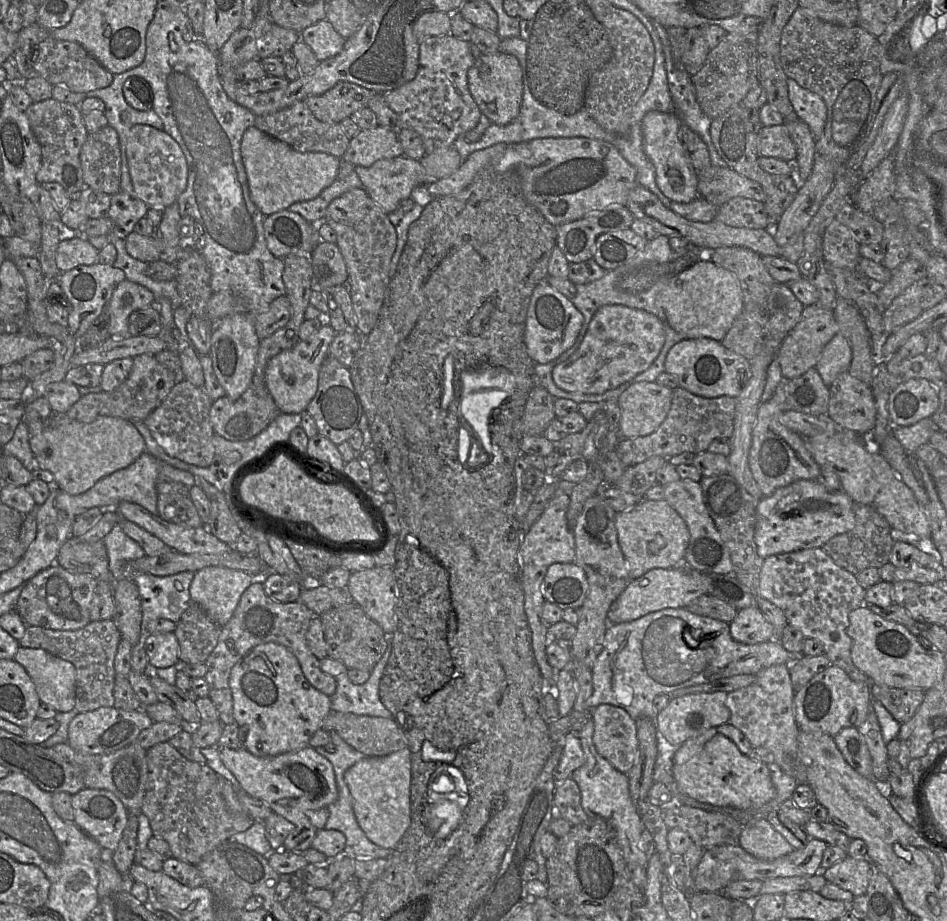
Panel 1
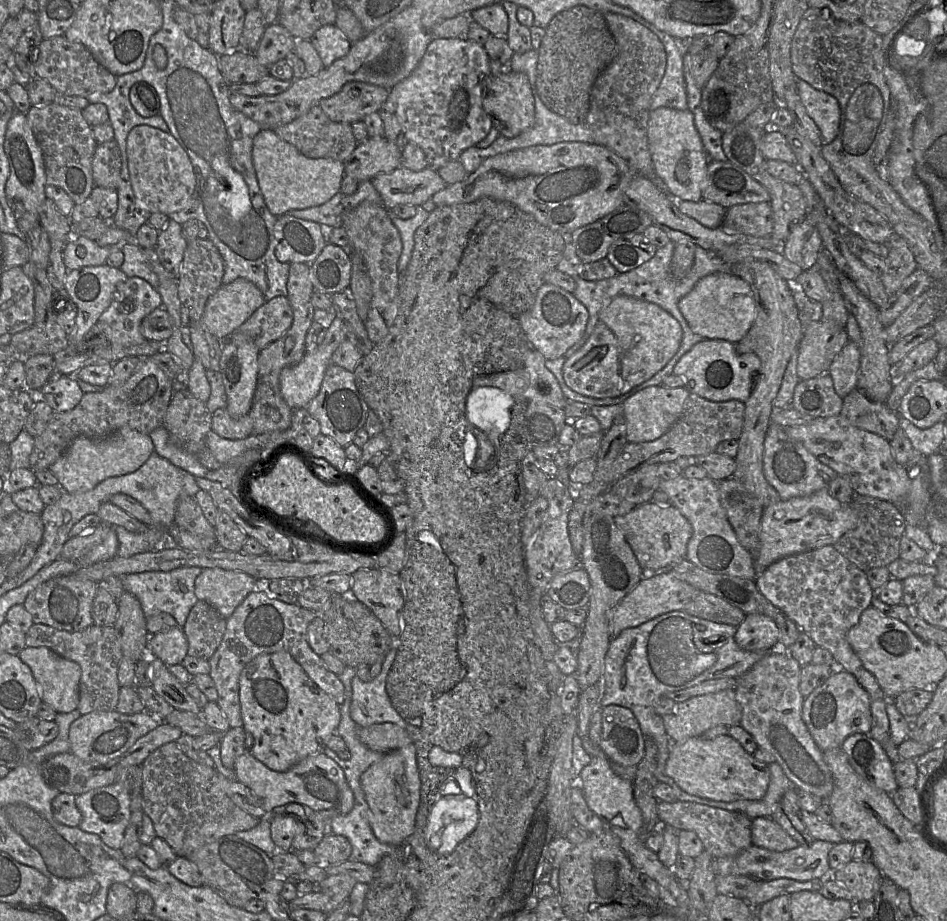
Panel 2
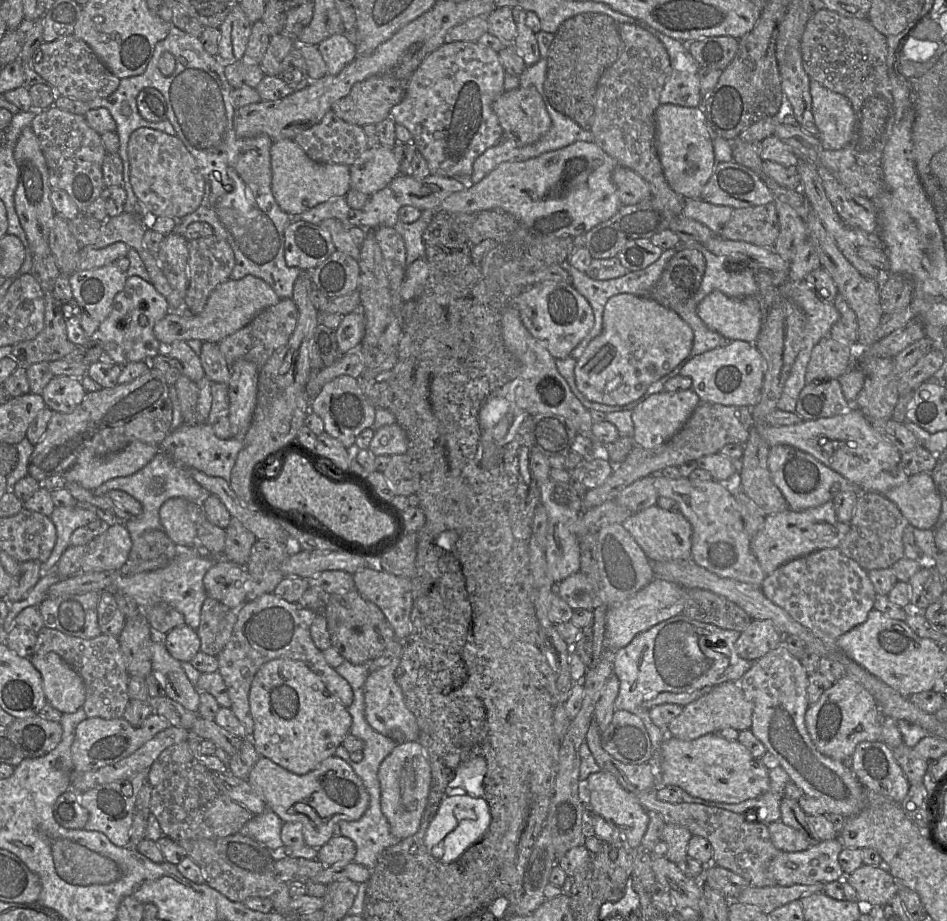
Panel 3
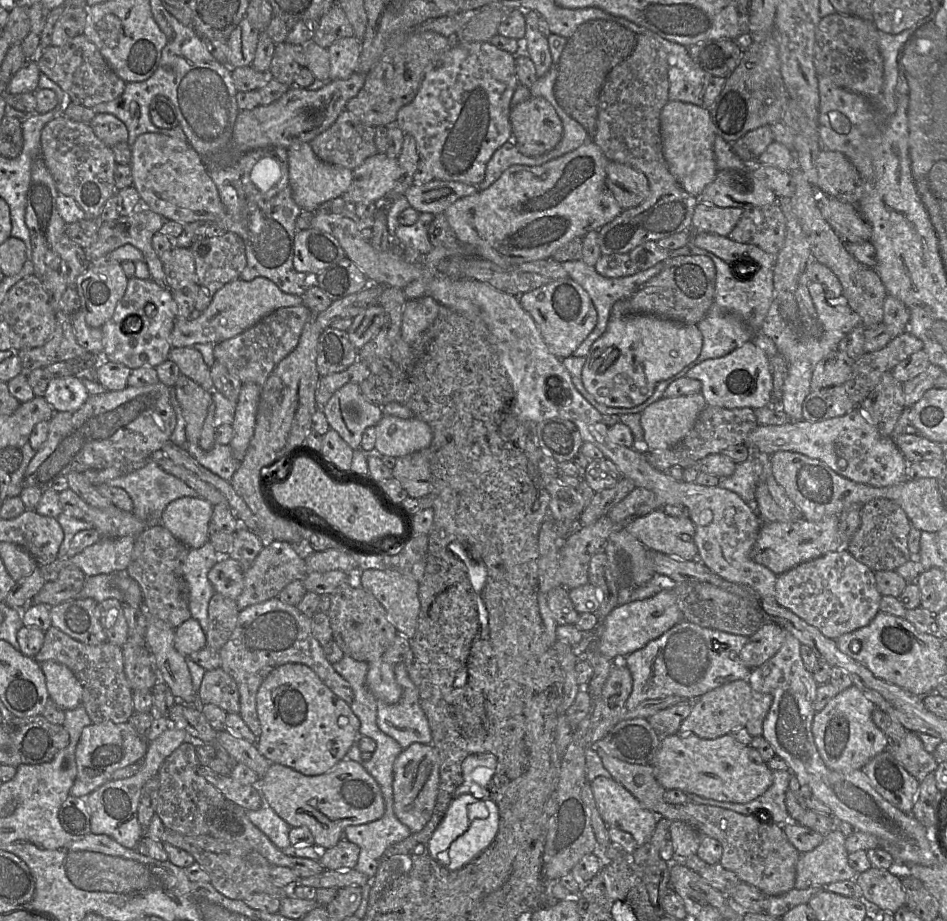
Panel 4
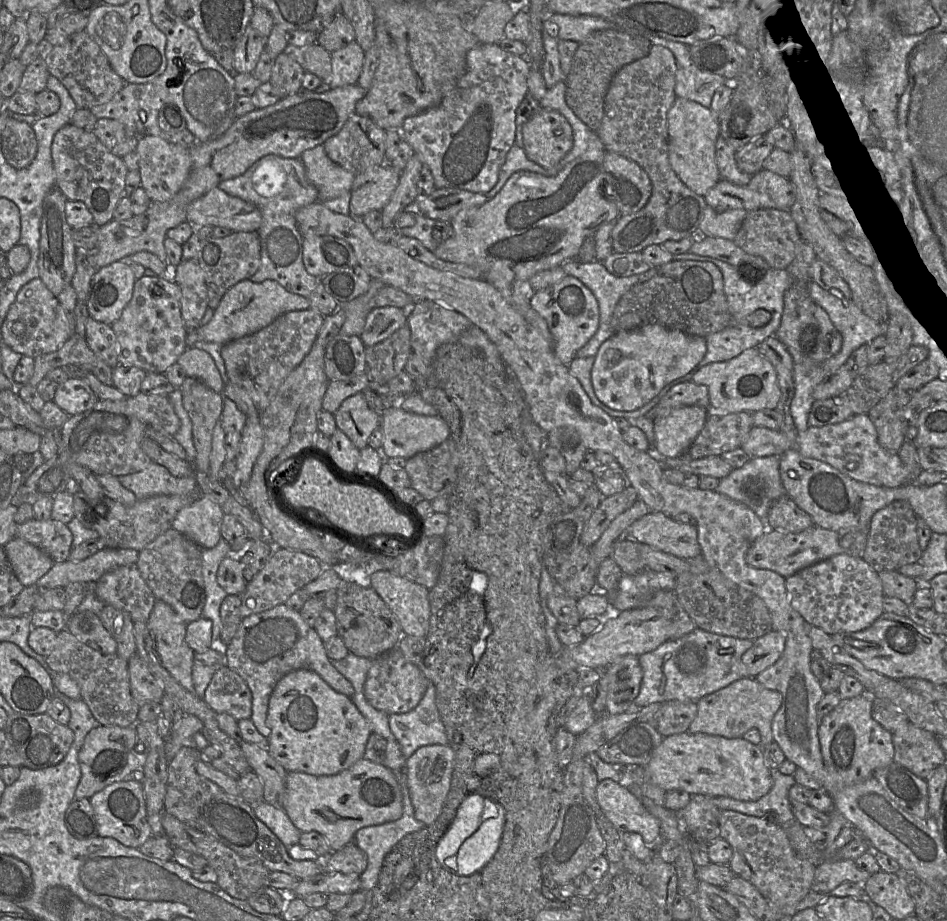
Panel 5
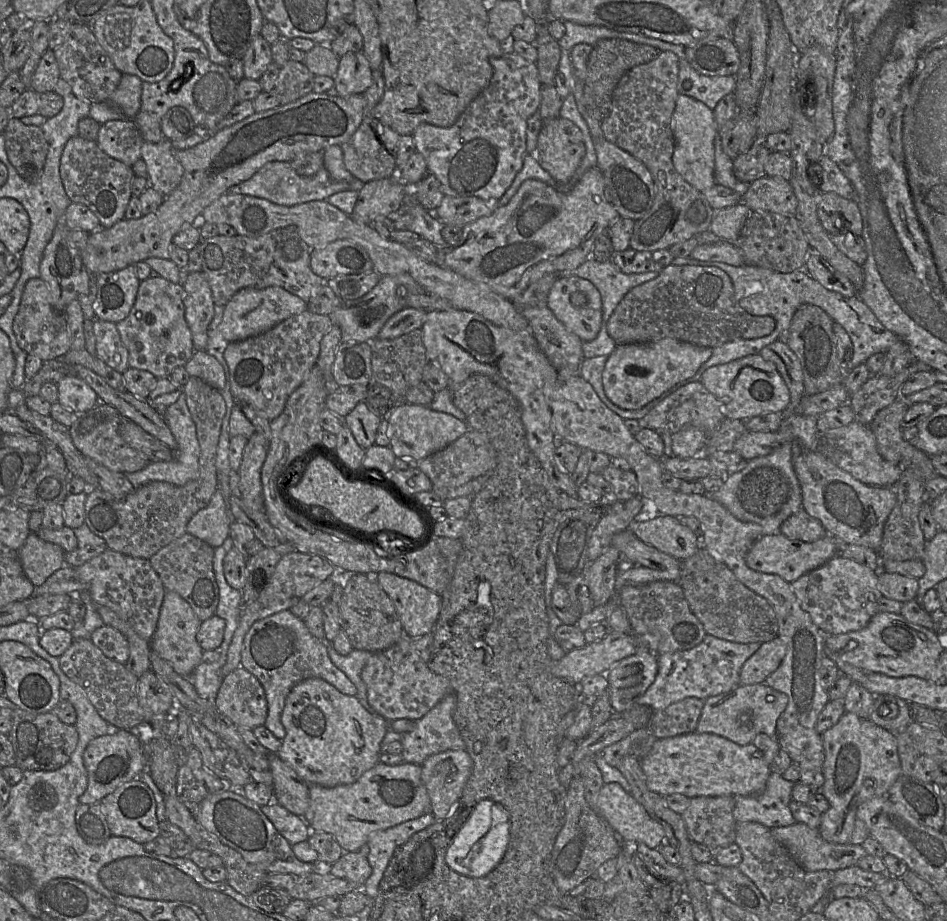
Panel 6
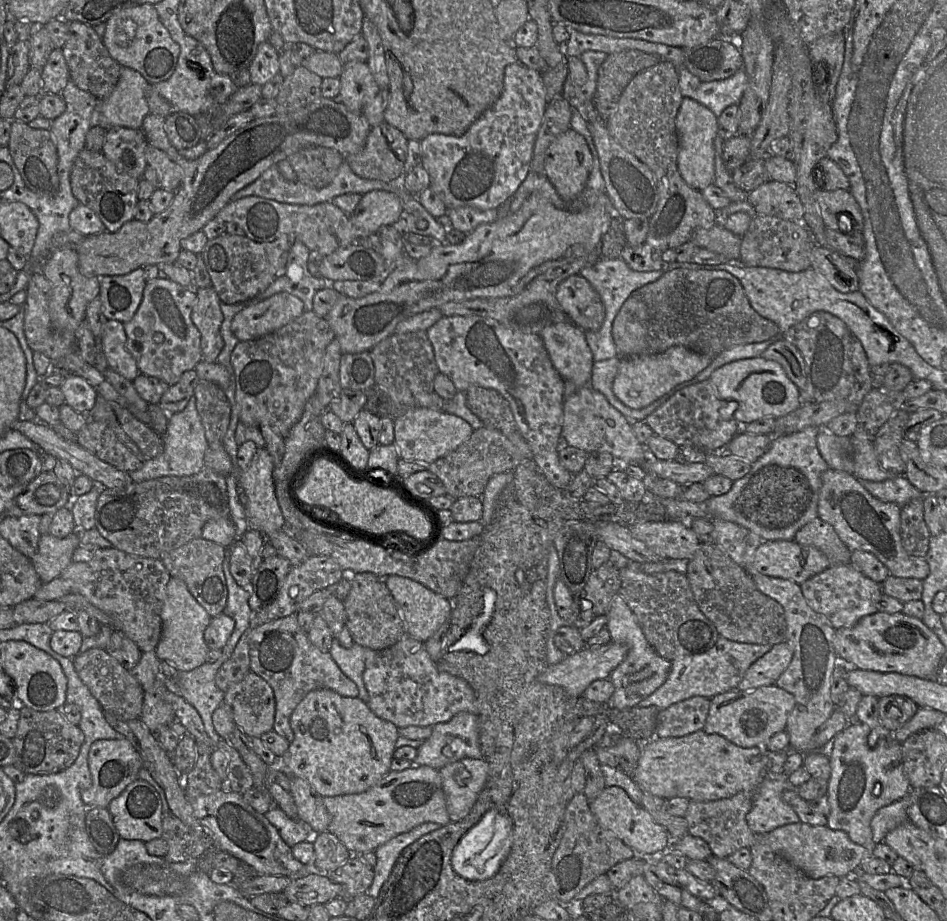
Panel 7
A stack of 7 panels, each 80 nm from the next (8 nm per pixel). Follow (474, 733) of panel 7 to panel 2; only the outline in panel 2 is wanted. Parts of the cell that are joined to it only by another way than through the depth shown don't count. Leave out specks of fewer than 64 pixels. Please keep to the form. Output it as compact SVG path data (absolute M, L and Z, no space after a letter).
M394 640L380 673L373 680L363 682L357 676L353 678L350 716L358 726L390 722L405 729L405 721L393 707L386 690L396 653L397 641Z

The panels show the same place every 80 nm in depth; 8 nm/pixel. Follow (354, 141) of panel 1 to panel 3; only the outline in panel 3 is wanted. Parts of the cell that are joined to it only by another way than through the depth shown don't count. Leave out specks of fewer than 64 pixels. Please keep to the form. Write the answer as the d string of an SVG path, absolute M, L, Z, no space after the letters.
M381 146L368 148L350 167L350 188L371 196L389 186L401 172L394 150Z

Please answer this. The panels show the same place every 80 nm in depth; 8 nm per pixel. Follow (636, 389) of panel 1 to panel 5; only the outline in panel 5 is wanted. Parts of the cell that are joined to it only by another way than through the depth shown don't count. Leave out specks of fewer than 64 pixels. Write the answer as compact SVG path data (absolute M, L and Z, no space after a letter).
M685 406L653 420L653 454L663 458L683 455L705 425L708 412L700 406Z

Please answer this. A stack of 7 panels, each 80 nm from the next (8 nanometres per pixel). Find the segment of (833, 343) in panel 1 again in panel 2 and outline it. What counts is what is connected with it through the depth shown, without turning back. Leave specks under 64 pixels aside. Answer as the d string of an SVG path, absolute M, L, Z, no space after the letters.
M849 341L833 360L827 372L833 380L836 393L841 398L857 389L859 367L859 347Z

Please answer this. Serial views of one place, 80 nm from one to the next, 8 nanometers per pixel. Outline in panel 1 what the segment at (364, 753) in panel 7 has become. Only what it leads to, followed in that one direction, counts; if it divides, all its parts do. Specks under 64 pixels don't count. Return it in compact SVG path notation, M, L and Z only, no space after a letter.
M269 642L254 647L232 668L229 686L233 697L233 716L239 727L247 727L242 748L255 756L276 756L309 747L312 735L322 729L323 721L332 711L331 696L314 688L304 676L298 659L284 645Z

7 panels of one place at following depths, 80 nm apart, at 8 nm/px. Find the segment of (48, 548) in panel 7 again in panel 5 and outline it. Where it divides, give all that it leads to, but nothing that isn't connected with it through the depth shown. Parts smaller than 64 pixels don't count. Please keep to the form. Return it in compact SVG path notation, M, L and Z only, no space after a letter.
M13 538L3 548L16 577L24 586L35 585L54 565L48 554L22 538Z

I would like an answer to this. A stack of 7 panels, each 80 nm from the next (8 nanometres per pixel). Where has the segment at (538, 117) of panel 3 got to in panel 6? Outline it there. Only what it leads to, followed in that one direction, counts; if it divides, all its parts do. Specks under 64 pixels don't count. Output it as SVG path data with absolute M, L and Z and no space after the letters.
M561 116L543 122L534 157L559 185L571 185L586 149L580 129Z

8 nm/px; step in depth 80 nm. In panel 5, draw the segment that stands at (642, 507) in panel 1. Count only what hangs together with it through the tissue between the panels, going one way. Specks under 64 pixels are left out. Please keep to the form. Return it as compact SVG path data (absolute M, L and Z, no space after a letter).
M650 512L638 519L630 526L628 535L638 543L685 560L701 555L696 526L676 521L661 512Z

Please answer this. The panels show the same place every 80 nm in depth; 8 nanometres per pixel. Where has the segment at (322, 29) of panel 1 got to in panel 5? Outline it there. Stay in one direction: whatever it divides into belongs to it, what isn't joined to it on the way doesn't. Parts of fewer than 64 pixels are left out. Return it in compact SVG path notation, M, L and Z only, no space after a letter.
M357 41L331 52L332 79L330 87L357 84L364 63L365 51Z

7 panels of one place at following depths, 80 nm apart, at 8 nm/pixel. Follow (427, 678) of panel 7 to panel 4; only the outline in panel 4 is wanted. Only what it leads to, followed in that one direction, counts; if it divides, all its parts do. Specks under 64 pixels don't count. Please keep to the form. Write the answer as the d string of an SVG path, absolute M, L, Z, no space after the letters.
M382 658L369 663L367 685L377 700L388 704L398 703L403 694L396 680L395 665Z

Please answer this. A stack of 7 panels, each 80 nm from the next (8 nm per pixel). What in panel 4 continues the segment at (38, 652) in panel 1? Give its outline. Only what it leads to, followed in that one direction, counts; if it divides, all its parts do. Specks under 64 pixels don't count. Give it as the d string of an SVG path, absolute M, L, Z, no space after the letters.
M52 660L40 665L52 701L63 710L72 710L82 704L82 685L67 666Z

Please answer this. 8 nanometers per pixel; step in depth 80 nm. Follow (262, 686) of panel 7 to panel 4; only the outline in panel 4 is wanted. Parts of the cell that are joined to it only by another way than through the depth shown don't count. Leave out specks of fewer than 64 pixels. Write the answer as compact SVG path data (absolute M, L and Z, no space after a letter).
M222 668L206 671L198 691L199 705L213 704L227 714L239 714L239 690L235 680Z

